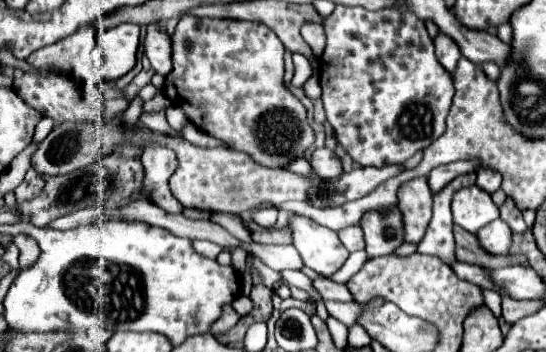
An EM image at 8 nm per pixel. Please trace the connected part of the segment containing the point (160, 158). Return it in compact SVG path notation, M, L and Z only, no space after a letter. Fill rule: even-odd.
M151 142L151 146L143 146L141 162L145 166L143 188L149 190L151 202L167 212L181 212L183 206L179 206L169 190L169 178L175 166L179 166L175 162L175 152L167 150L167 146L155 146L155 142Z

